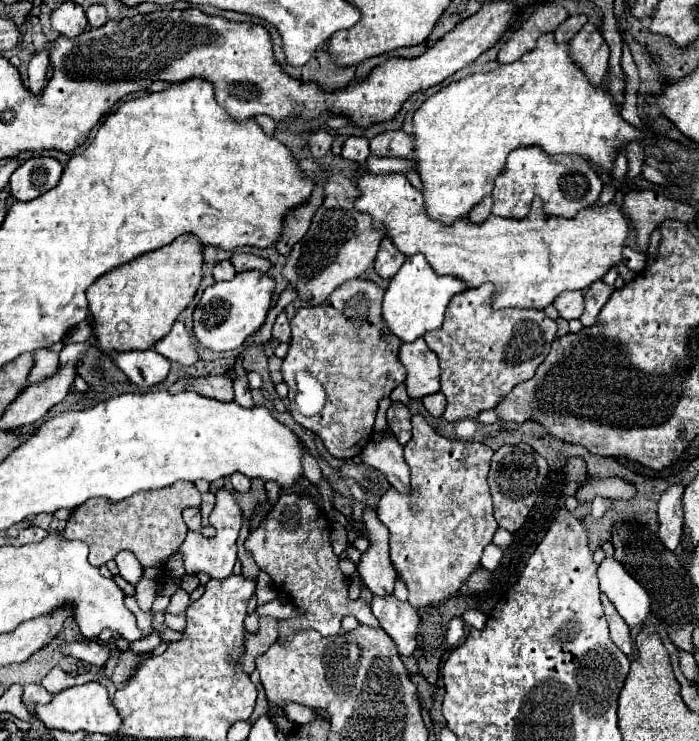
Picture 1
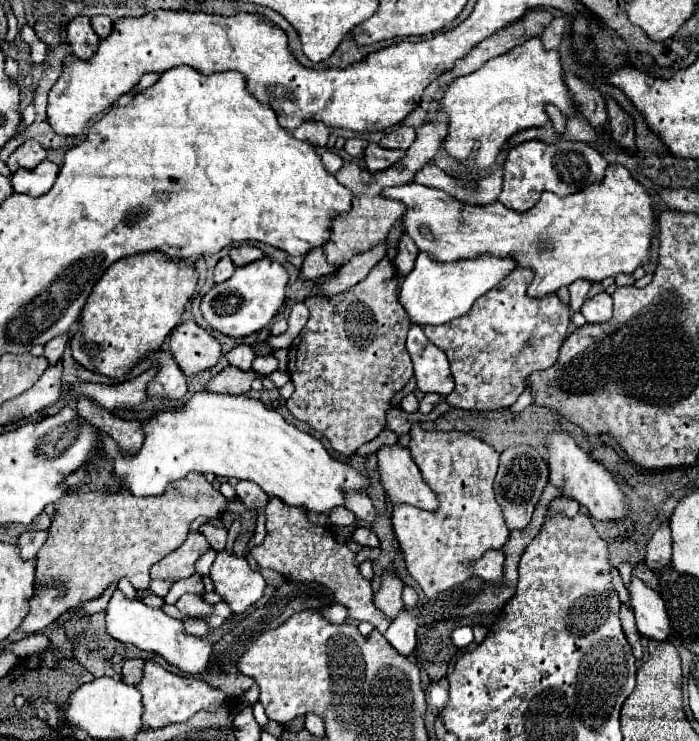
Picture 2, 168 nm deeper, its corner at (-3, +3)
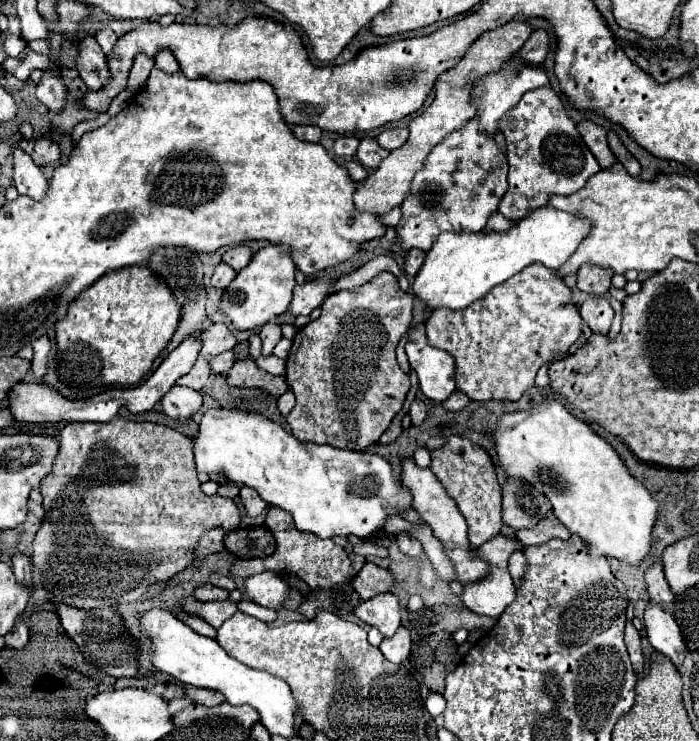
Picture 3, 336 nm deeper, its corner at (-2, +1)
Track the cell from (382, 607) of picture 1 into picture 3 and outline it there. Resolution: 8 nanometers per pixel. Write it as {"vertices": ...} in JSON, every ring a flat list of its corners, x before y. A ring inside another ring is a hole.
{"vertices":[[401,626,395,636,389,636,381,642,379,650,383,652,383,656,395,664,403,662,409,658,411,654,411,636,409,636,409,630,405,626]]}

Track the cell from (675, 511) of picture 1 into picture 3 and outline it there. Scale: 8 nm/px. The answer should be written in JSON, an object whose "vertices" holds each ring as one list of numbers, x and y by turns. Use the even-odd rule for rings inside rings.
{"vertices":[[657,560,653,562,647,572,645,572,645,582,647,582,647,592,651,596,651,602,657,604,667,604,673,602,673,592,665,580,665,572,663,572,663,562]]}

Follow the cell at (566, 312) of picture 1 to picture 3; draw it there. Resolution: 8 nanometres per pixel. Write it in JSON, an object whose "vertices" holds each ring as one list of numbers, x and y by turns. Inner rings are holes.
{"vertices":[[583,264,577,272,577,288,581,292,587,294,605,294,609,290,609,282,611,282,611,272,599,266,591,266,591,264]]}

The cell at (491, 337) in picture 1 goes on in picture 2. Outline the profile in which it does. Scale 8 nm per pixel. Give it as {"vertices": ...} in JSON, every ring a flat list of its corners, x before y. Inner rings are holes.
{"vertices":[[518,266,500,286,492,288,484,298,476,300,476,306,464,316,454,318,444,326,426,326,424,334,432,344,442,348,448,356,450,370,454,376,454,390,446,396,448,404,464,410,498,410,500,406,512,406,518,396,528,386,528,376,536,370,546,370,558,360,558,350,568,336,570,326,570,306,564,304,558,294,548,294,544,298,530,298,526,294,534,278,532,268]]}

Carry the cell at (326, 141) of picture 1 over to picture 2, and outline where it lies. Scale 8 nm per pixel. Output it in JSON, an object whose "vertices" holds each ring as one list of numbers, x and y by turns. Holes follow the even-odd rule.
{"vertices":[[304,122,302,126,298,126,294,132,292,132,298,140,304,140,308,144,312,144,314,148,324,148,326,142,328,142,328,128,320,122]]}

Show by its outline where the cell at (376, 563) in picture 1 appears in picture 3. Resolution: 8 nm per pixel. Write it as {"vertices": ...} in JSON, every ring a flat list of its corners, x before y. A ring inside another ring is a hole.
{"vertices":[[391,592,379,594,371,600,361,602,353,614,369,624,369,626,377,626,381,630,383,636,393,636,397,632,397,628,401,626,401,614,399,614,399,598]]}

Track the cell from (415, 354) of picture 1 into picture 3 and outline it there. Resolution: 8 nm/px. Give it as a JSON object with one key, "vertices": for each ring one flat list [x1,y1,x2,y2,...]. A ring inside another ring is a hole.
{"vertices":[[423,324,409,330,405,352,419,376,421,392,435,402,447,400,455,390,455,360,445,350,427,344]]}

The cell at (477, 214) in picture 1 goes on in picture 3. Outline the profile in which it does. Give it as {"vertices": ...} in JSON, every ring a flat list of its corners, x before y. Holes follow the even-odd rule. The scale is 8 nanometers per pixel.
{"vertices":[[363,138,363,140,361,140,357,158,359,158,359,162,361,162,365,168,375,170,385,156,387,156,387,150,381,148,373,138]]}

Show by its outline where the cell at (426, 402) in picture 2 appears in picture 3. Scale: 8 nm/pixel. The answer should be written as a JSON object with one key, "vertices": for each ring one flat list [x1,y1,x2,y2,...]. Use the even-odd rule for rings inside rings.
{"vertices":[[415,400,415,402,411,404,411,408,409,408,409,416,411,416,413,426,419,426,419,424,425,420,425,416,427,416,425,402,423,402,423,400]]}

